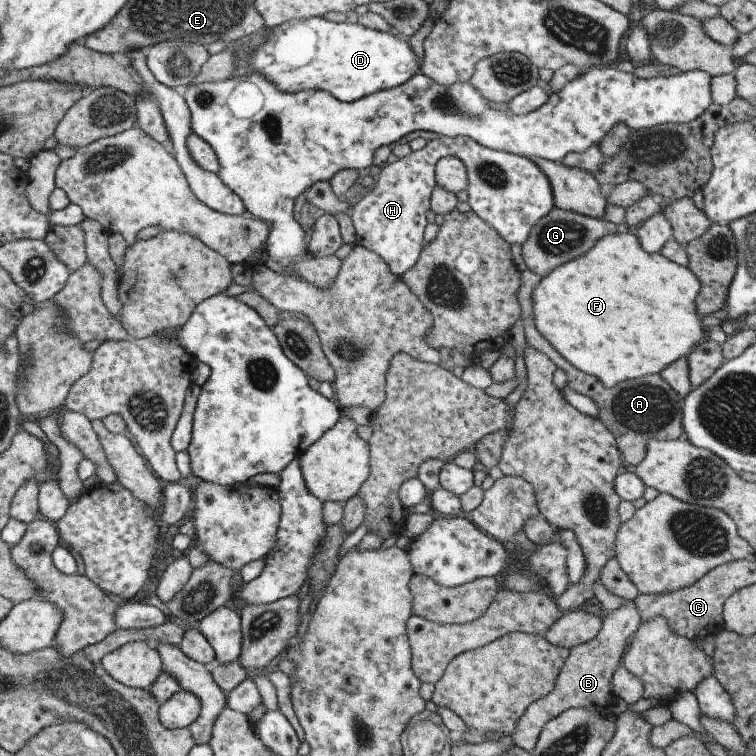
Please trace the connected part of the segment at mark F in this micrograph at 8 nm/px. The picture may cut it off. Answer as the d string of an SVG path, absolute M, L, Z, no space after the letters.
M620 229L615 234L607 234L603 238L599 238L599 242L595 242L595 246L591 246L591 250L587 254L581 254L581 257L565 262L561 266L557 266L555 270L551 270L545 277L540 278L537 286L533 288L531 303L533 304L533 319L535 329L555 350L569 362L573 368L577 368L580 372L593 376L598 382L605 387L613 387L622 381L632 381L633 379L642 378L651 374L659 374L665 366L669 366L671 362L675 362L677 358L686 358L687 354L705 340L706 326L702 324L702 317L695 310L695 298L701 288L701 282L685 267L670 262L660 253L647 254L639 245L635 233L631 229Z

